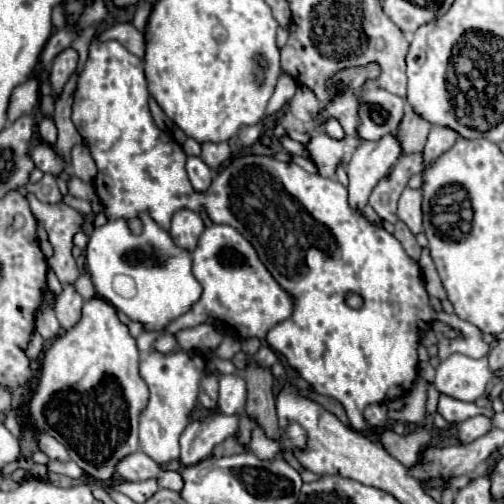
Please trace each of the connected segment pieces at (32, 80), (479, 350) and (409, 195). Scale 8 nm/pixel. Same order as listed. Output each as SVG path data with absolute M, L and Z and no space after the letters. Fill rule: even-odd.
M29 77L25 83L21 83L21 85L17 85L13 89L13 95L11 95L11 101L9 101L9 109L7 109L9 121L19 119L27 111L33 111L37 101L39 101L39 79L37 77Z
M469 325L469 337L463 337L461 343L459 343L459 339L453 341L453 353L465 353L473 359L487 357L489 349L491 347L481 339L481 331L475 325Z
M405 189L399 197L399 209L397 217L411 229L413 235L421 233L421 191L417 189Z

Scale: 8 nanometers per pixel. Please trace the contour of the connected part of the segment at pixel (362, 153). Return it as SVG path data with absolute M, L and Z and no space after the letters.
M397 131L379 141L361 141L353 159L347 165L349 175L349 205L363 209L373 187L389 173L401 155L401 141Z

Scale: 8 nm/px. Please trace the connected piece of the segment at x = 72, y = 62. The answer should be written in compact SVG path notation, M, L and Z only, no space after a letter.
M67 47L65 51L61 51L61 53L55 57L55 61L53 61L53 65L51 65L51 75L49 75L51 87L53 87L55 95L59 95L59 91L61 91L63 85L67 83L67 79L75 73L75 69L77 69L77 59L79 59L79 55L77 55L77 51L71 49L71 47Z

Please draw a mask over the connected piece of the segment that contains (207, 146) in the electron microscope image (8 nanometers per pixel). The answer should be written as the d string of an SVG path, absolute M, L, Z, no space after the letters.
M203 143L201 145L201 159L211 167L219 169L225 161L231 159L231 147L229 143Z

